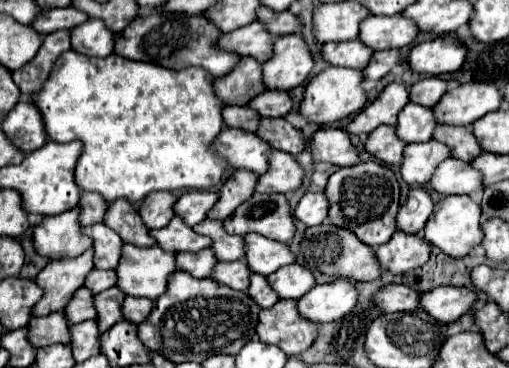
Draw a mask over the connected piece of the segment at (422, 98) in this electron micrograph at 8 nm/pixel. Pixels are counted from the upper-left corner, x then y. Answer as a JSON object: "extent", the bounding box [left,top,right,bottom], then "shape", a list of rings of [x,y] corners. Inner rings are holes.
{"extent":[410,78,448,106],"shape":[[[422,78],[420,82],[416,82],[410,88],[410,100],[414,104],[422,104],[422,106],[436,106],[440,102],[440,98],[444,96],[444,92],[448,90],[448,80],[442,78]]]}

